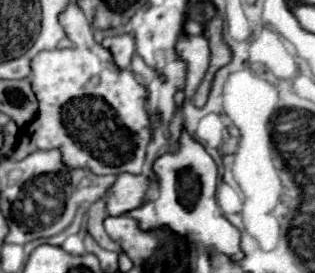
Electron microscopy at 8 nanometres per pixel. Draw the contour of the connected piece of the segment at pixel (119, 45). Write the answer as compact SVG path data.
M110 35L110 37L104 37L102 47L112 53L118 69L126 69L130 65L134 49L136 49L134 39L130 35Z

